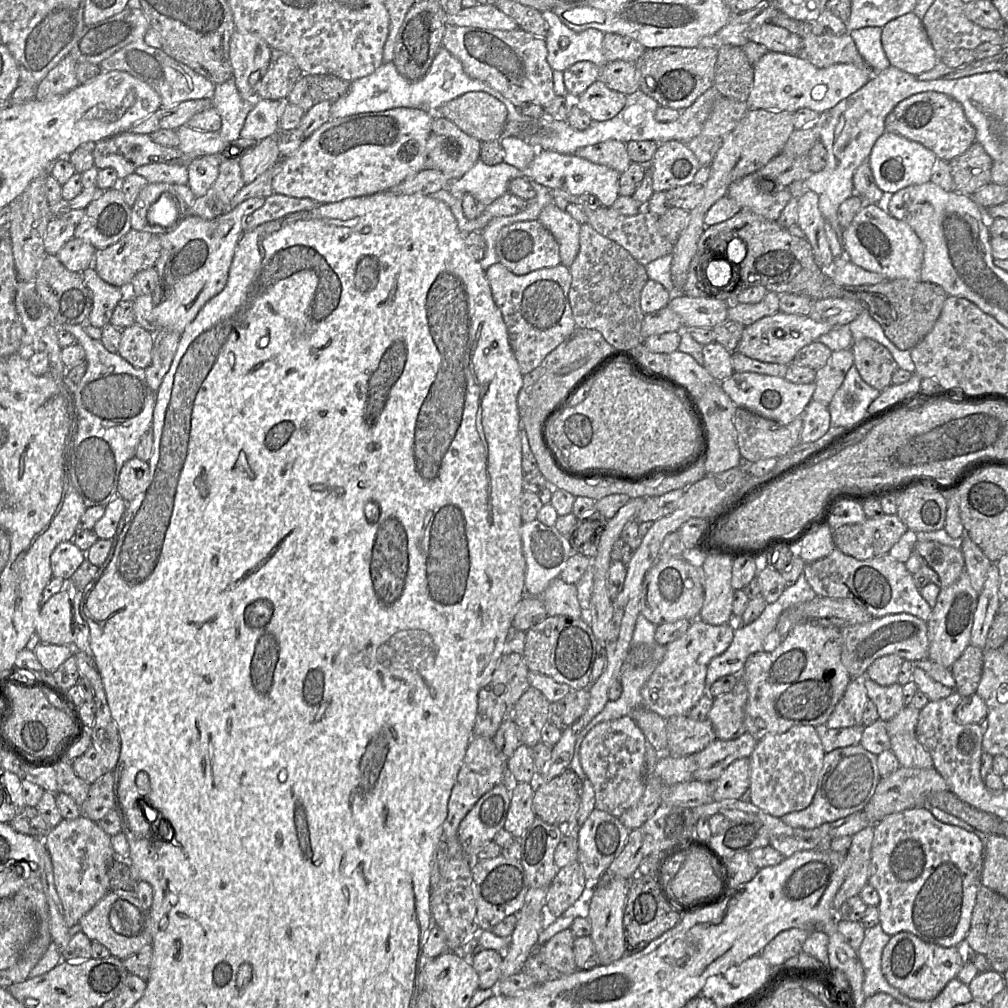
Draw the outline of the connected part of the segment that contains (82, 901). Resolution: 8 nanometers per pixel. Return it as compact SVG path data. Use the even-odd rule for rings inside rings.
M80 815L73 820L62 819L43 839L54 873L54 884L61 900L67 927L79 923L108 892L108 866L114 858L111 836L98 823Z

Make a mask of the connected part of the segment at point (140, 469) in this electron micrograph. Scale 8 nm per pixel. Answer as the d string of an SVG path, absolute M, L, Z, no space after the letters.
M134 456L126 461L120 470L118 496L126 502L131 501L146 488L148 479L148 462Z

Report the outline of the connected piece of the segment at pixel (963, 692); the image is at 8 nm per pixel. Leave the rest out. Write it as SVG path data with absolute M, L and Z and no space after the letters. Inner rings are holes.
M968 645L951 666L956 691L961 697L976 693L982 676L984 652L979 647Z

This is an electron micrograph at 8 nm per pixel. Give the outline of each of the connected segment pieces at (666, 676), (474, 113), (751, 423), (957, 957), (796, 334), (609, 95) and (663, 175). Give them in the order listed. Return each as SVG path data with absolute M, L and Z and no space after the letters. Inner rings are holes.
M697 618L678 639L666 645L662 661L655 668L642 688L643 706L664 719L687 715L706 693L705 678L709 662L723 653L731 644L735 621L710 625Z
M467 92L444 104L438 114L456 124L463 132L480 142L501 140L507 122L506 106L485 92Z
M743 407L734 414L736 443L743 462L751 464L785 455L800 442L802 416L789 424L779 424Z
M899 932L885 945L881 968L888 983L907 997L919 1001L933 1000L946 984L957 977L966 960L966 942L952 947L928 943L910 932Z
M778 311L745 326L736 351L761 362L789 365L801 348L817 341L821 335L828 333L832 328L830 324L817 322L809 316Z
M601 78L591 84L577 99L576 104L593 121L607 121L625 106L627 95L610 89Z
M673 140L659 144L650 164L645 166L649 166L652 172L654 192L667 192L670 189L691 184L701 167L686 143Z

